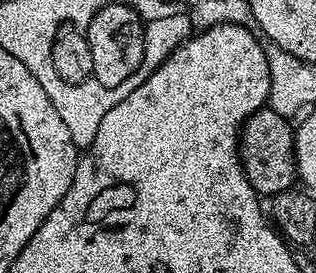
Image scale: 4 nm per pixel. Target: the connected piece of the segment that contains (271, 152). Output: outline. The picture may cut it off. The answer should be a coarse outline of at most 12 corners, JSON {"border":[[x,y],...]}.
{"border":[[269,108],[239,131],[256,194],[297,182],[292,123]]}

